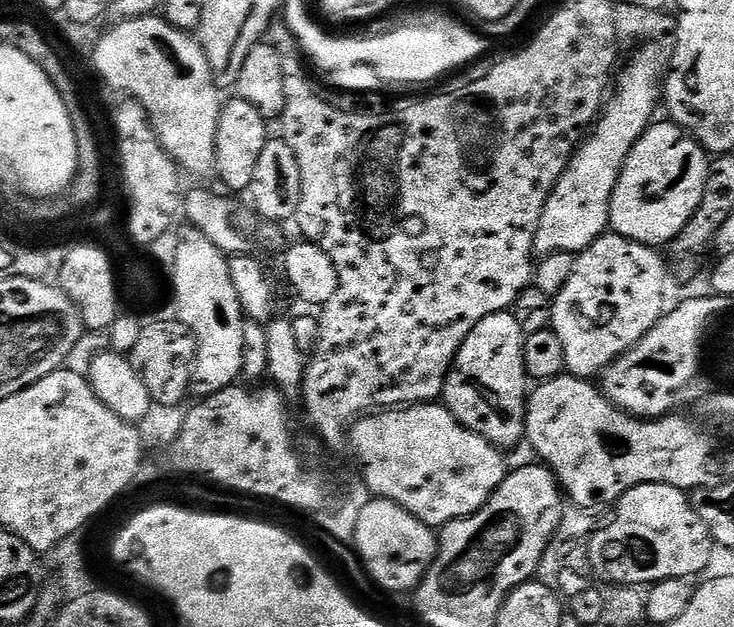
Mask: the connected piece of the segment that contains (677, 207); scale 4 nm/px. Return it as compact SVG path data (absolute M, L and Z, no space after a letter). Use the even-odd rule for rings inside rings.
M653 123L642 134L634 150L630 150L610 202L608 223L611 231L649 246L671 245L686 222L694 218L708 181L709 153L679 124L667 123Z

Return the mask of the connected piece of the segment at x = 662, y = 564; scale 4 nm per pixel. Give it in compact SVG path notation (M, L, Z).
M665 484L634 486L614 505L616 513L605 528L597 527L589 542L589 562L601 581L625 586L651 586L663 580L688 580L708 568L714 541L706 522L698 518L692 501L682 491Z

